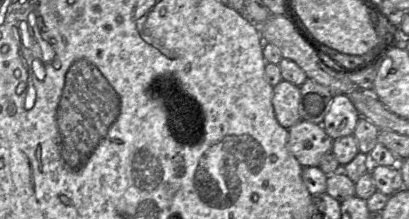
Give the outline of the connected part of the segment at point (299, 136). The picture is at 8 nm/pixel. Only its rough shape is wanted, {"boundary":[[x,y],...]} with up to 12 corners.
{"boundary":[[299,121],[288,149],[303,167],[318,166],[334,140],[322,125]]}

